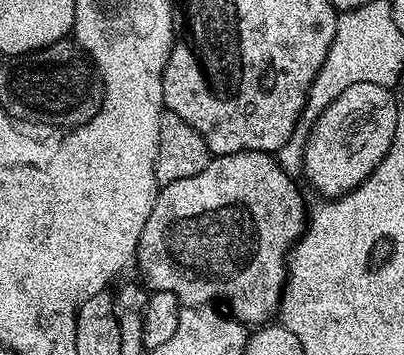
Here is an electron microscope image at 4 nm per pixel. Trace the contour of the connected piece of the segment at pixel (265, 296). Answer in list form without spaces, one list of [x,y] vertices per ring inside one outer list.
[[[253,149],[243,153],[223,153],[211,156],[208,167],[204,167],[204,171],[200,171],[200,175],[188,175],[188,179],[176,179],[172,183],[161,186],[156,203],[152,207],[152,215],[148,215],[148,223],[144,223],[144,231],[140,235],[138,244],[136,266],[138,265],[139,271],[142,272],[143,279],[141,278],[141,280],[153,292],[168,291],[172,295],[176,295],[176,299],[183,307],[221,303],[228,310],[229,316],[235,317],[237,321],[241,321],[247,327],[261,327],[267,324],[277,314],[278,307],[282,303],[282,288],[286,286],[288,250],[301,237],[308,220],[308,204],[306,205],[294,180],[295,178],[287,173],[271,154],[259,153],[258,150]]]

